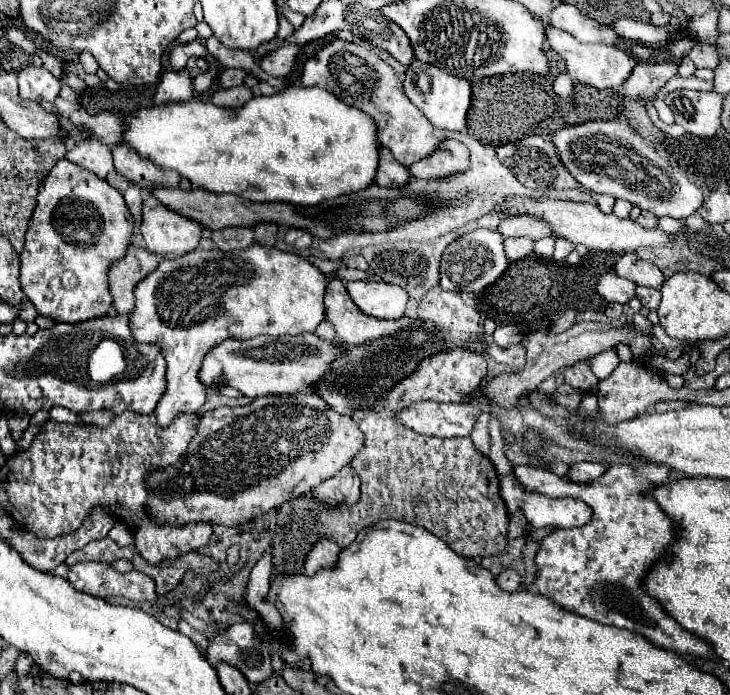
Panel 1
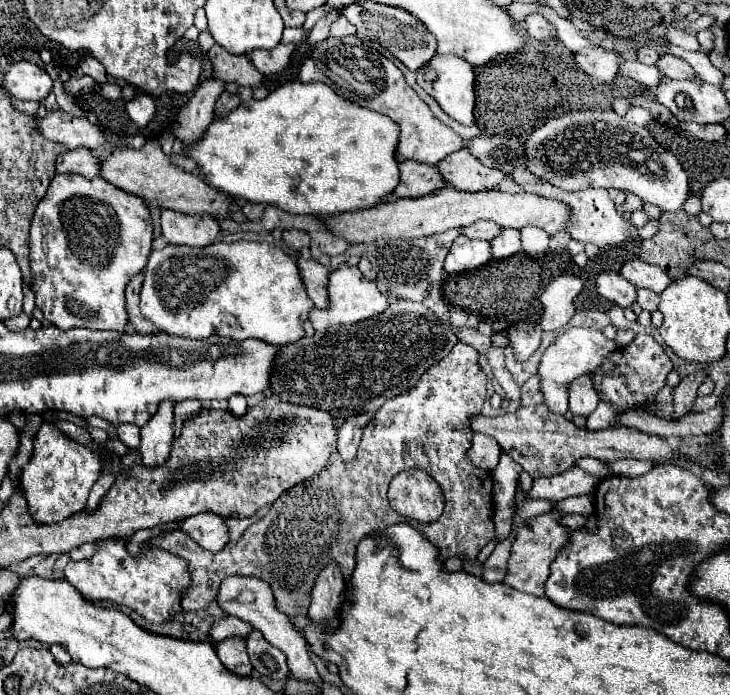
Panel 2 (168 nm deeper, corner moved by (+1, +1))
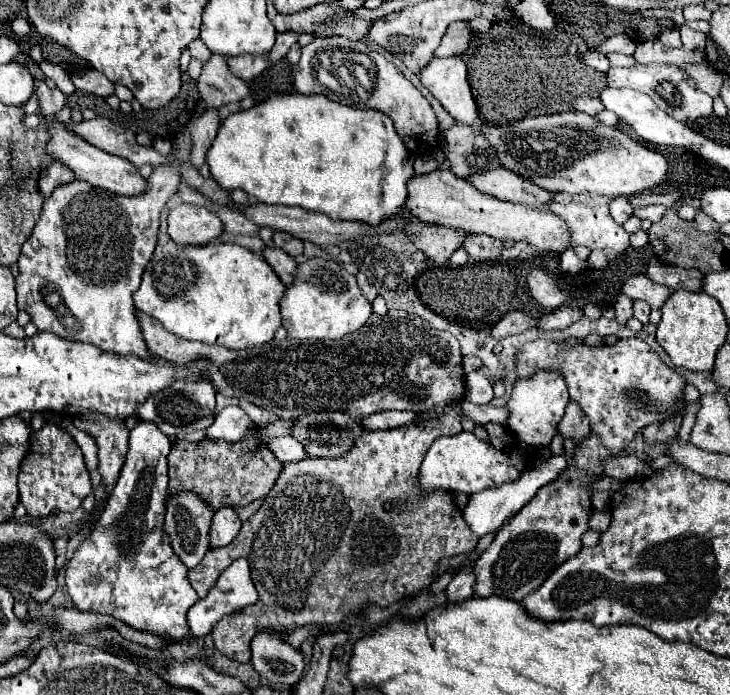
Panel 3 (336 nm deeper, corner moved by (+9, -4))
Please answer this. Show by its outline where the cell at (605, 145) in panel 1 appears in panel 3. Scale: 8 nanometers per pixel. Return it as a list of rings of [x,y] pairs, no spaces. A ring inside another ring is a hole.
[[[562,112],[562,114],[546,114],[536,118],[522,118],[518,122],[504,124],[504,126],[480,126],[480,134],[496,148],[496,154],[504,168],[518,172],[520,176],[526,176],[530,182],[550,192],[568,192],[568,194],[594,192],[602,196],[628,198],[630,194],[642,194],[644,190],[662,184],[668,172],[668,164],[660,152],[654,152],[638,144],[618,128],[602,126],[594,116],[588,114]]]

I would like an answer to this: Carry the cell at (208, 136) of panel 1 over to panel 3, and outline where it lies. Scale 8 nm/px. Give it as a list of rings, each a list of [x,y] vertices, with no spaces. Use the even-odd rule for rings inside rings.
[[[274,94],[270,96],[266,102],[246,110],[246,112],[236,112],[232,116],[226,118],[226,122],[220,126],[218,136],[208,152],[208,164],[212,170],[212,176],[218,180],[218,184],[226,190],[236,190],[242,188],[246,190],[248,196],[264,202],[264,204],[284,204],[284,206],[300,206],[304,210],[310,212],[322,212],[326,216],[330,216],[332,220],[356,220],[356,222],[364,222],[368,226],[378,226],[380,222],[396,216],[402,208],[404,202],[408,198],[408,190],[406,184],[414,178],[414,154],[406,150],[406,146],[402,144],[402,138],[398,136],[392,120],[388,114],[378,112],[378,110],[358,110],[334,100],[328,100],[322,94],[314,94],[314,96],[302,96],[302,94]]]

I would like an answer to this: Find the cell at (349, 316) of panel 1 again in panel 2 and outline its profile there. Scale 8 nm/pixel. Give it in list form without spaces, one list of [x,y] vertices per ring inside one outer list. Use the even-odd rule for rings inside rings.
[[[298,259],[298,267],[302,273],[302,279],[306,283],[306,291],[310,295],[310,299],[314,301],[316,309],[328,309],[330,305],[330,297],[328,297],[328,277],[330,277],[330,269],[314,259]]]

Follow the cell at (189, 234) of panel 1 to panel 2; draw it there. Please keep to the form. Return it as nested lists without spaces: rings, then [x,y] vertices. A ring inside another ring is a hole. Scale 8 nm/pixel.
[[[164,209],[160,213],[160,229],[168,245],[204,247],[216,241],[220,225],[214,217],[208,215],[198,217]]]

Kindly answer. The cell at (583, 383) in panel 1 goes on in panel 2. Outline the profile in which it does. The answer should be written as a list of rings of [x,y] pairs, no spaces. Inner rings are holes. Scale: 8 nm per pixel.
[[[582,375],[568,385],[568,401],[570,411],[574,415],[590,415],[598,405],[598,395],[594,391],[594,383],[590,375]]]

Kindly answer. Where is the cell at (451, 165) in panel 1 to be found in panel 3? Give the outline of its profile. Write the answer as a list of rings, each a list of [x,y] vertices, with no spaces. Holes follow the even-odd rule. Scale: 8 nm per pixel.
[[[494,168],[490,172],[484,172],[484,174],[478,174],[478,176],[472,176],[470,182],[498,198],[498,200],[506,200],[506,202],[512,202],[512,204],[524,204],[524,206],[544,206],[548,202],[552,202],[554,198],[554,192],[548,192],[544,188],[538,188],[534,182],[530,182],[528,178],[522,178],[506,168]]]

